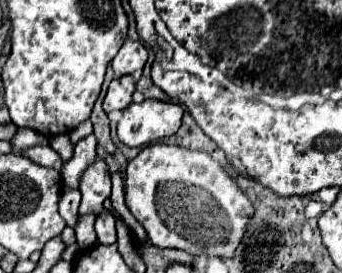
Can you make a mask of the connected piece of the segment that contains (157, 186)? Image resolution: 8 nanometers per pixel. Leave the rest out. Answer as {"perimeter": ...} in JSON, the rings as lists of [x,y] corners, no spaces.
{"perimeter":[[[154,143],[146,145],[126,169],[126,205],[132,215],[142,223],[150,241],[156,247],[176,247],[190,255],[234,255],[238,243],[244,237],[246,225],[254,213],[250,199],[240,191],[240,187],[226,175],[222,165],[214,161],[208,153],[182,149],[178,145]]]}

